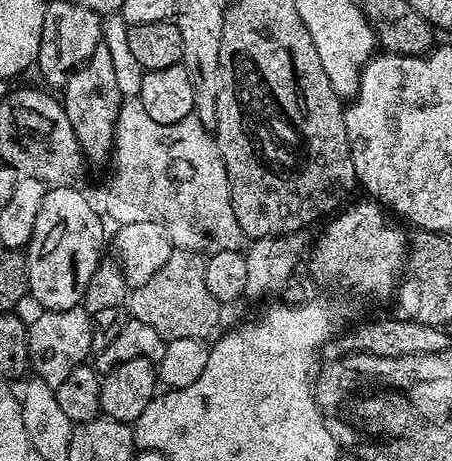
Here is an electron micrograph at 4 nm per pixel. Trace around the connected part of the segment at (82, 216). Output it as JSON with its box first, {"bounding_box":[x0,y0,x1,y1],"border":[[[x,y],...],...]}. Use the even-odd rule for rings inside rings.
{"bounding_box":[26,185,106,311],"border":[[[57,185],[55,187],[49,188],[48,190],[48,194],[46,194],[44,196],[44,198],[42,199],[42,207],[38,207],[38,219],[34,219],[34,235],[31,237],[31,239],[29,239],[27,246],[26,246],[26,256],[28,258],[28,291],[31,297],[31,300],[36,300],[38,304],[40,304],[41,306],[39,307],[41,310],[44,311],[66,311],[67,309],[74,309],[77,308],[77,306],[79,306],[81,304],[81,302],[83,302],[84,296],[86,295],[86,289],[88,288],[89,284],[90,284],[90,279],[91,276],[94,275],[95,273],[95,269],[97,267],[99,267],[99,263],[100,260],[102,258],[102,252],[100,252],[100,248],[103,247],[103,245],[106,245],[106,237],[105,237],[105,241],[104,241],[104,225],[105,222],[102,220],[101,214],[98,212],[97,209],[97,213],[96,214],[96,209],[94,206],[91,205],[90,202],[87,201],[86,198],[83,197],[82,194],[79,193],[79,188],[70,186],[70,185]]]}

